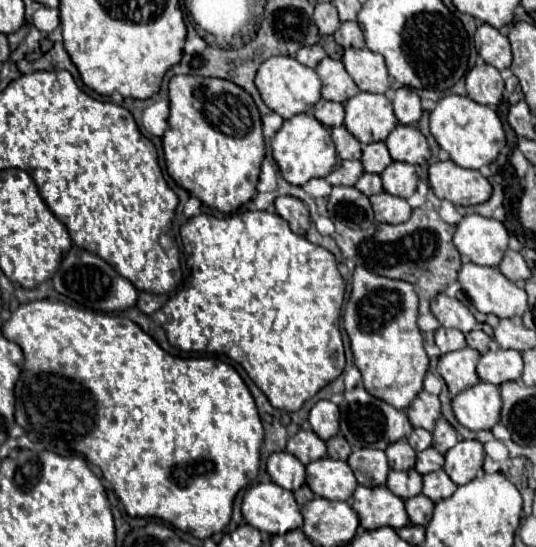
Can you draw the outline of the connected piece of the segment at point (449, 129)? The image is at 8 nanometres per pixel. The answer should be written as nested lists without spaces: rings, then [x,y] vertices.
[[[446,95],[438,101],[436,109],[430,113],[430,133],[456,165],[468,169],[490,165],[506,145],[504,129],[496,111],[460,95]]]

